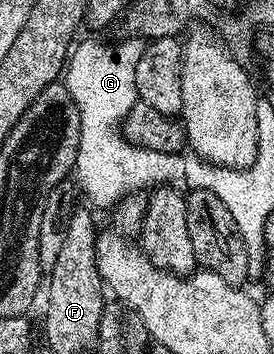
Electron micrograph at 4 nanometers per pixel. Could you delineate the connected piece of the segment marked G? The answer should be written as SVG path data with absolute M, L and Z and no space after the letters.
M93 40L78 41L68 55L63 76L81 117L81 139L74 167L78 185L93 205L108 210L145 186L166 186L182 193L188 189L182 153L137 147L122 135L122 120L139 100L136 70L145 47L142 41L132 41L115 46Z

